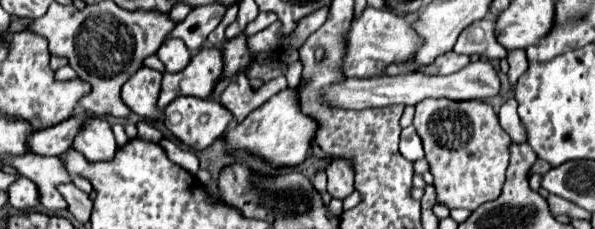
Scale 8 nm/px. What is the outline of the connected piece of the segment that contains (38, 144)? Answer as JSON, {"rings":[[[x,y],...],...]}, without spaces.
{"rings":[[[71,116],[51,128],[37,130],[27,138],[29,152],[41,156],[61,156],[71,146],[73,136],[79,128],[81,128],[79,116]]]}

